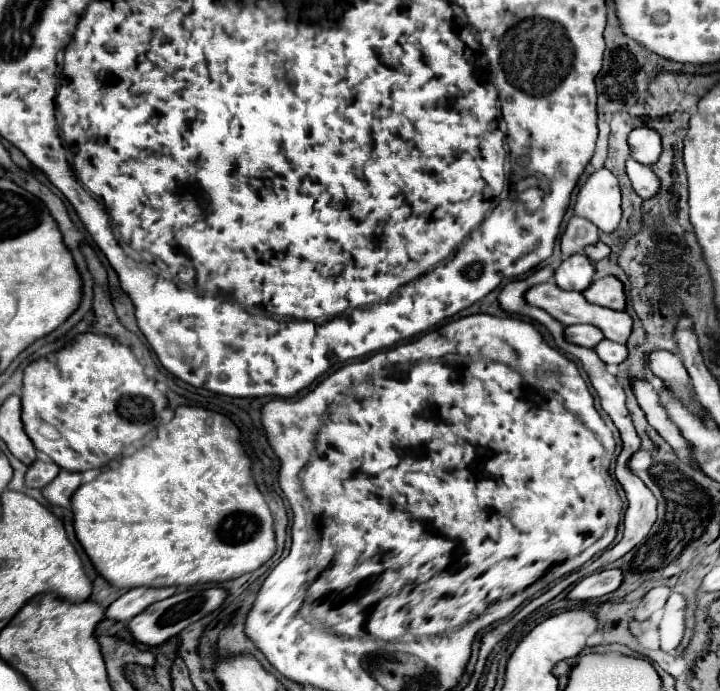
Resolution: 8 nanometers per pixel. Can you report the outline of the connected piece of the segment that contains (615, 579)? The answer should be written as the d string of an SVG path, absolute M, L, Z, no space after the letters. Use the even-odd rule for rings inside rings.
M613 568L613 570L599 570L587 578L583 578L581 582L577 582L571 592L567 594L567 598L571 600L591 600L591 598L599 598L605 596L613 590L619 588L619 584L623 582L623 574Z

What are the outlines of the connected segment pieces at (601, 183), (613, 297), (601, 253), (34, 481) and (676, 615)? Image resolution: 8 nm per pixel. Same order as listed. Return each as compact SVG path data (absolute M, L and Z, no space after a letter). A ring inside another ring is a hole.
M599 168L577 192L575 214L591 220L601 232L613 232L621 220L621 192L617 178Z
M605 276L595 280L585 292L585 300L597 306L605 306L611 310L625 310L625 294L623 284L615 276Z
M597 242L597 244L591 244L591 246L587 246L583 252L589 256L589 260L591 260L591 262L599 262L599 260L607 258L611 250L609 250L609 246L607 246L607 244L603 244L603 242Z
M37 460L35 464L29 466L27 476L25 476L25 486L27 488L45 488L57 474L59 474L59 466L55 466L53 462L43 462Z
M671 594L667 604L665 604L665 614L663 622L659 626L661 632L661 650L667 654L673 654L677 646L683 640L685 634L685 610L687 610L687 600L681 594Z

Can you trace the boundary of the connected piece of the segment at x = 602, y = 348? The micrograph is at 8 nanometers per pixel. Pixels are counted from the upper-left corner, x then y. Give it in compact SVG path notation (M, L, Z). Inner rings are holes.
M601 340L595 348L597 356L605 362L605 364L621 364L627 358L627 348L625 344L615 344L611 340Z

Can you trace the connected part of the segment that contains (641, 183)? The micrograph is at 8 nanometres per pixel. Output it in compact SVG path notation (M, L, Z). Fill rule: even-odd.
M629 158L627 160L627 176L629 176L631 184L633 184L633 190L643 200L657 194L657 190L659 190L659 178L655 176L655 172L649 166L643 166L637 160Z

